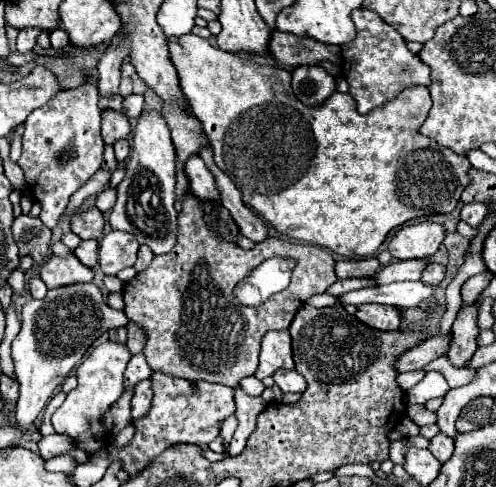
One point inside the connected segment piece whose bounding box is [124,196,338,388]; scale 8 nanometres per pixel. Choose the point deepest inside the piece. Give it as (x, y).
(197, 330)

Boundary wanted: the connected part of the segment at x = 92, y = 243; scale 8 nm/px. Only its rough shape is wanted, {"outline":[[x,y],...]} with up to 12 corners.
{"outline":[[82,240],[74,254],[84,266],[98,264],[98,242]]}

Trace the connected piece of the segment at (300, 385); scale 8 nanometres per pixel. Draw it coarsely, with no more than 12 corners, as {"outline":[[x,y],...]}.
{"outline":[[296,370],[274,374],[282,392],[304,392],[306,380]]}

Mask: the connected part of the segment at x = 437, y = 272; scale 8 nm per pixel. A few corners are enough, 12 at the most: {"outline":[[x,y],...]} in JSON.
{"outline":[[428,262],[422,272],[422,282],[438,286],[446,276],[446,268]]}

